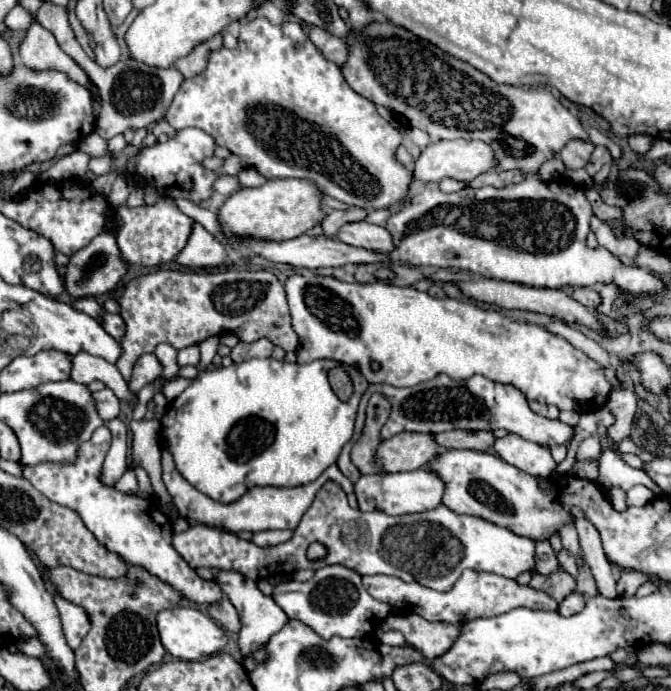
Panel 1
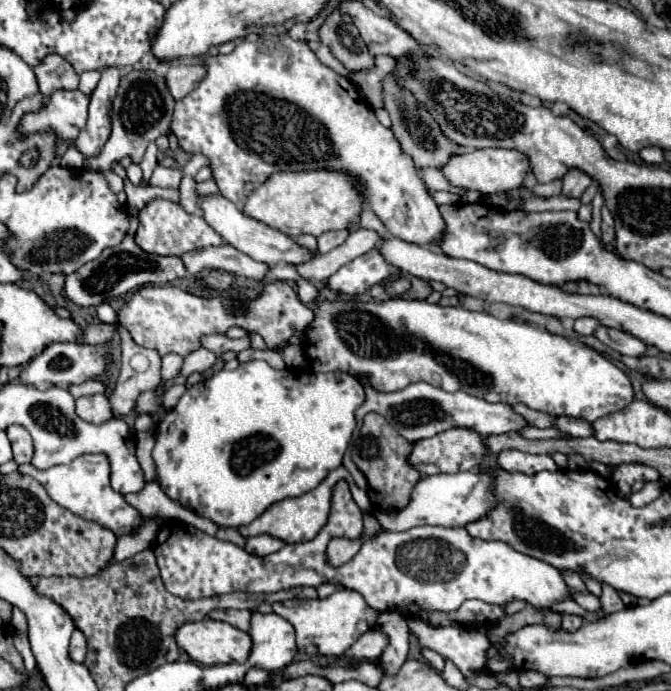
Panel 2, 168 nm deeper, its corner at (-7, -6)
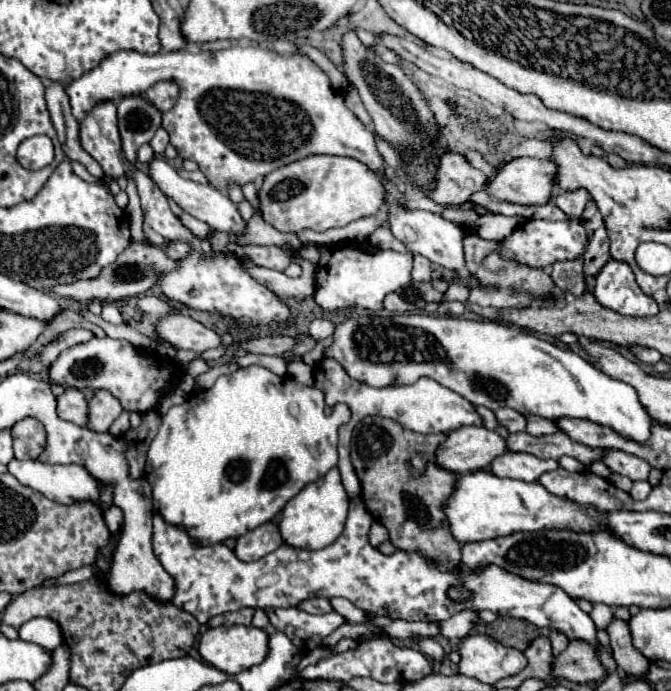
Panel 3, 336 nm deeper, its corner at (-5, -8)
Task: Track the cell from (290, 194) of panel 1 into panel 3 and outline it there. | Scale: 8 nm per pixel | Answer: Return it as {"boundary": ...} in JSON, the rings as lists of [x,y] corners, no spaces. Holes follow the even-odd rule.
{"boundary":[[[309,155],[269,173],[259,191],[259,203],[263,219],[279,231],[299,233],[303,229],[345,227],[351,221],[375,215],[385,203],[383,175],[351,157]]]}

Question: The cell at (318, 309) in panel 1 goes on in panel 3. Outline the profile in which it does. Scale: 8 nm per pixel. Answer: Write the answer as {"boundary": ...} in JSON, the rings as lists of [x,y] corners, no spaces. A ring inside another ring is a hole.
{"boundary":[[[393,315],[393,317],[359,317],[359,319],[345,319],[341,323],[337,323],[337,329],[333,333],[335,337],[335,343],[325,349],[325,355],[331,357],[331,359],[337,359],[345,371],[357,379],[357,381],[365,381],[367,385],[373,385],[373,387],[385,387],[385,385],[391,385],[391,383],[399,383],[399,385],[409,385],[413,381],[417,381],[419,377],[431,377],[435,379],[437,383],[449,387],[451,391],[459,393],[461,397],[465,397],[467,401],[471,401],[473,405],[485,405],[487,409],[499,409],[499,407],[511,407],[511,409],[517,409],[519,413],[531,413],[531,415],[539,415],[539,417],[545,417],[545,419],[559,419],[559,417],[577,417],[577,419],[587,419],[587,421],[593,421],[593,423],[599,423],[599,425],[605,425],[605,427],[611,427],[615,433],[619,433],[621,437],[629,439],[629,441],[637,441],[637,443],[645,443],[649,437],[651,437],[651,427],[653,427],[653,419],[651,415],[647,413],[647,409],[639,403],[637,399],[637,393],[631,385],[625,385],[623,381],[617,381],[617,379],[611,379],[607,377],[605,373],[601,373],[595,365],[587,363],[585,359],[581,359],[577,353],[573,351],[565,351],[561,347],[555,347],[543,339],[537,339],[535,335],[531,333],[523,333],[519,331],[517,327],[509,327],[509,325],[503,325],[503,323],[497,323],[497,321],[469,321],[469,319],[461,319],[461,317],[433,317],[433,315]]]}

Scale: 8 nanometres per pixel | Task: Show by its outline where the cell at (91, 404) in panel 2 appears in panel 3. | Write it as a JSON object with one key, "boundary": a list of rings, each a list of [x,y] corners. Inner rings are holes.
{"boundary":[[[65,389],[63,395],[57,397],[57,415],[65,421],[71,421],[75,425],[85,425],[85,413],[87,413],[87,399],[79,389]]]}

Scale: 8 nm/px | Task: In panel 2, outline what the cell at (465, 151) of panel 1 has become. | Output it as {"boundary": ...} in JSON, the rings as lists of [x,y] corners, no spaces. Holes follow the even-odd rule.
{"boundary":[[[475,149],[471,153],[461,153],[453,155],[445,165],[443,165],[443,175],[447,181],[459,189],[473,189],[483,195],[491,193],[509,193],[515,191],[523,185],[523,177],[529,171],[527,157],[515,149]]]}

